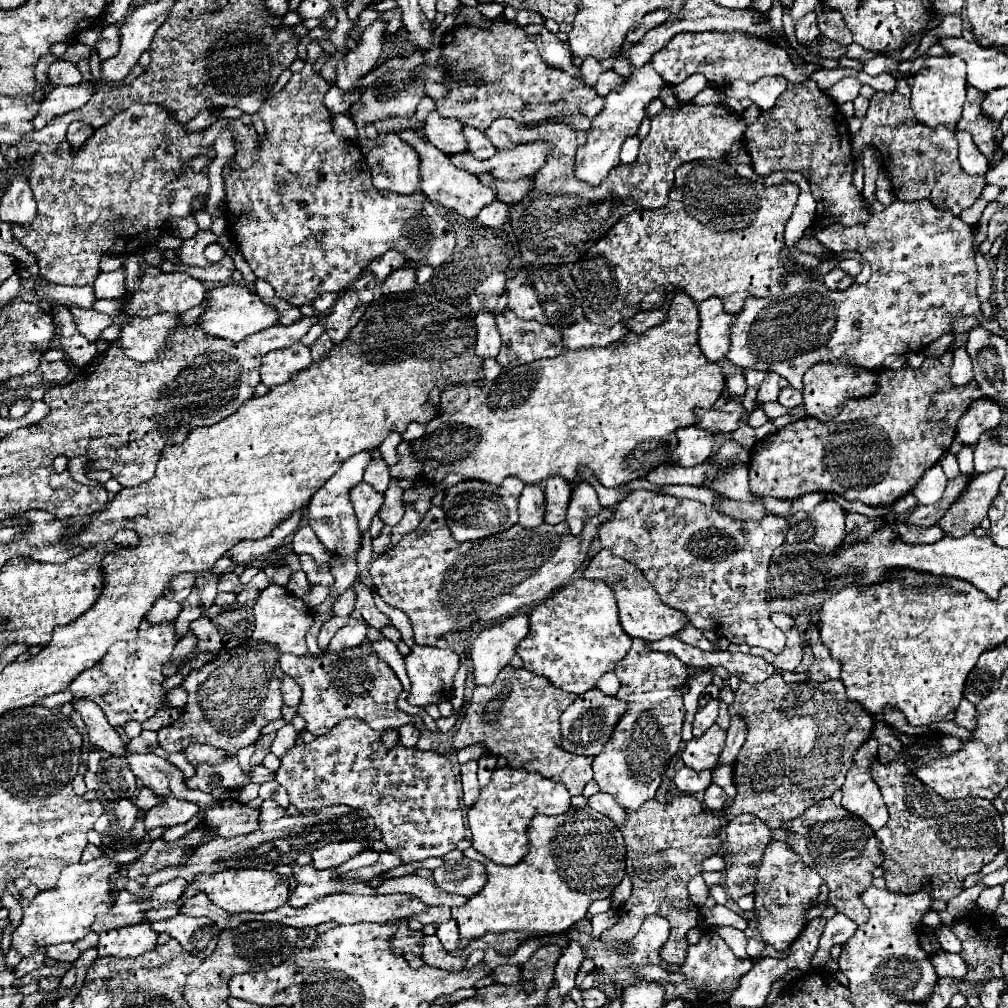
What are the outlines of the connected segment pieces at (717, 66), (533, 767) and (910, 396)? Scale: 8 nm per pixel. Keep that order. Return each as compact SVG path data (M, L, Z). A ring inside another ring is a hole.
M694 32L694 34L676 34L670 46L652 56L656 72L670 84L676 86L688 76L700 72L714 86L728 86L730 82L742 78L746 82L756 82L762 76L784 76L786 80L800 84L800 64L794 64L786 50L772 46L766 38L746 38L744 32Z
M506 666L492 686L476 686L472 700L468 704L466 716L460 724L460 730L454 738L454 748L462 750L470 744L484 744L484 748L496 756L504 756L510 768L524 768L528 772L538 772L544 778L564 782L570 794L580 794L588 780L592 780L592 756L576 756L568 754L560 746L560 714L576 700L576 694L568 694L564 690L556 690L548 680L528 672L526 668Z
M952 352L938 358L926 358L918 370L902 366L900 370L878 370L878 392L870 398L852 400L832 422L800 418L776 434L764 438L752 448L750 492L778 500L796 500L808 492L834 492L846 500L860 500L868 506L890 506L908 494L922 474L932 468L952 446L956 424L976 398L982 398L976 380L956 386L950 380Z

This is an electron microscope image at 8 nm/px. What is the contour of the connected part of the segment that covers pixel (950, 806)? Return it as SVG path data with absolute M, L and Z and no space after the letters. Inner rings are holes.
M900 754L888 764L872 762L872 776L890 812L886 826L876 832L884 854L880 868L884 868L890 892L914 894L914 890L930 884L932 900L948 902L962 892L966 876L980 872L1002 850L1002 816L984 798L968 796L956 802L940 798L912 774L918 766L922 766L920 760L912 760L908 754Z

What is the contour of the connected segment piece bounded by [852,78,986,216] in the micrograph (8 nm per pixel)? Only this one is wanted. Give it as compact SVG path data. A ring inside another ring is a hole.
M904 78L898 80L898 86L892 94L874 94L862 120L862 128L852 136L852 142L852 148L872 146L884 154L884 170L892 180L894 196L902 202L930 200L932 206L940 210L952 210L952 214L958 216L980 198L980 192L986 186L984 176L970 176L960 170L958 140L952 128L928 128L916 122L910 106L910 86Z

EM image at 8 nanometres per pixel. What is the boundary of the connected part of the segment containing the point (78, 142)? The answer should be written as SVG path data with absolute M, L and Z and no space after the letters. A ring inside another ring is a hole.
M74 122L74 124L70 124L70 128L68 128L66 140L68 140L68 144L70 144L74 150L78 150L78 148L84 146L84 142L86 142L92 134L94 134L94 130L92 130L90 126L86 126L84 122Z

